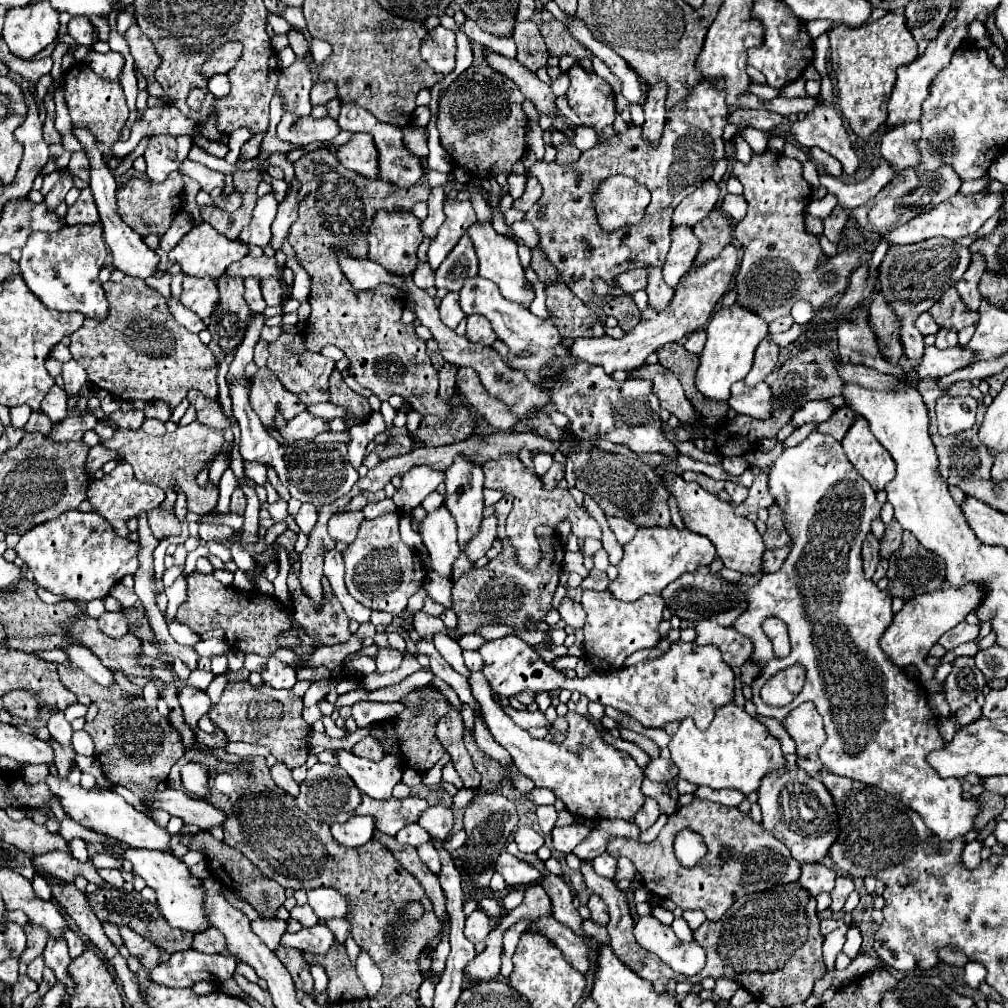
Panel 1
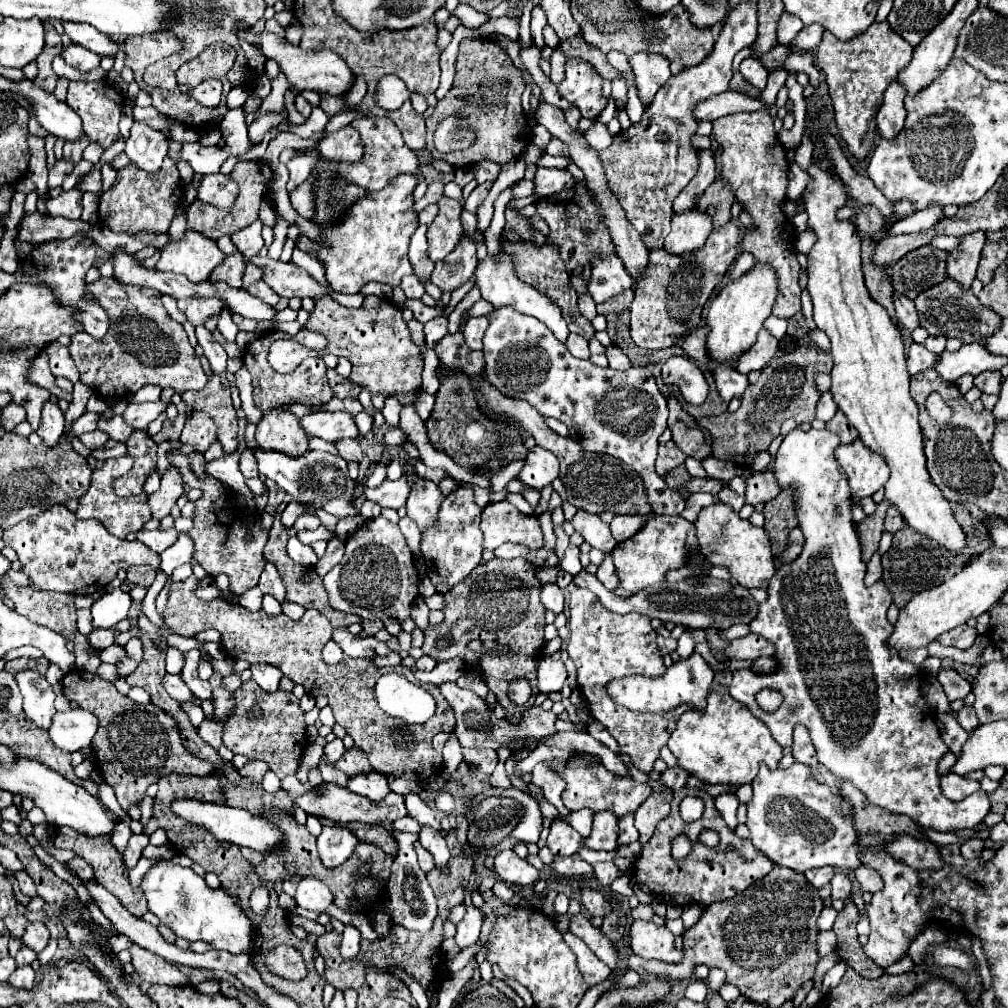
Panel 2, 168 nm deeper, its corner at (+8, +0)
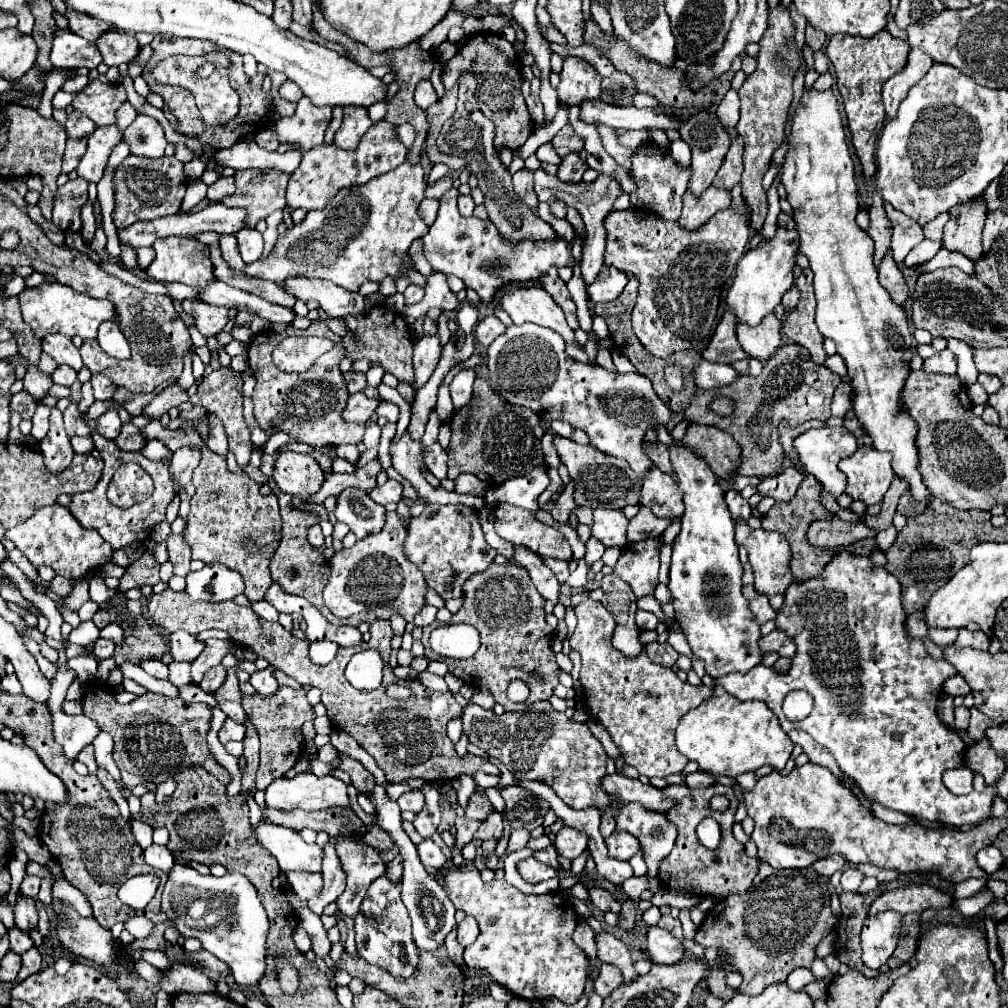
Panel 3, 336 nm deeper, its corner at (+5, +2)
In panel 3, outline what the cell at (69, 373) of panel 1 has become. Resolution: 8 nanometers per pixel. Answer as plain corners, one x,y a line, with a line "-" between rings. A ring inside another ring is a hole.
50,334
42,340
42,350
46,354
50,354
58,366
66,364
66,366
74,368
76,372
80,372
82,358
80,358
80,352
78,352
78,348
74,348
70,338
66,338
62,334

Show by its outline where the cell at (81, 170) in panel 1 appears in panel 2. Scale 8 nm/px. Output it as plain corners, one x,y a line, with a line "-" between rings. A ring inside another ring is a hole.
87,136
79,138
79,142
65,142
65,148
63,148
65,160
71,160
71,162
77,164
81,160
81,154
87,148
87,144
89,144
89,138

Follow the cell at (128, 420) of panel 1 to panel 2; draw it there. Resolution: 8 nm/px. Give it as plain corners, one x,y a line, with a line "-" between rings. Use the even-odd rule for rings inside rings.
163,400
157,402
143,402
143,404
135,404
131,402
123,414
125,422
131,424
135,430
147,430
147,426
161,414
165,412
167,404

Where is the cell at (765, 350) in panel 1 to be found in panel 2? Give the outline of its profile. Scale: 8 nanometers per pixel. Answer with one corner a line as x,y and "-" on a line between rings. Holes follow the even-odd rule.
761,328
755,346
751,346
751,350
747,350
747,354
743,354
743,358
739,358
737,370
741,374
749,374
753,370
763,370
767,366
767,362
775,356
777,348
779,348
779,342
765,328

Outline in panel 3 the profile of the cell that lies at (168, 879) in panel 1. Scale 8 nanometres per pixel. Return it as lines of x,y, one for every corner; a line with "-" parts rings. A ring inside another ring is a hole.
176,862
162,892
162,912
176,924
184,938
198,938
204,950
226,962
238,984
258,986
266,972
268,916
258,900
256,888
242,874
214,878
212,874
204,876
198,870

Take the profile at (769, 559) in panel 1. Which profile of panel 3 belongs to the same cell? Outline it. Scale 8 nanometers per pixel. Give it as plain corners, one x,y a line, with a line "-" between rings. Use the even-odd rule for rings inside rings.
838,516
830,520
814,520
808,528
808,544
818,548
836,548
836,546
848,546
862,538
876,536
874,530
870,530
862,520
856,524
844,522

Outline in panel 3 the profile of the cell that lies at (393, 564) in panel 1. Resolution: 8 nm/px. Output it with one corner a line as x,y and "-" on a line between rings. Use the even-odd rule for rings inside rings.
386,512
384,528
378,534
370,534
358,540
352,548
340,550
330,560
332,574
324,586
326,606
340,618
372,610
376,618
388,620
392,614
400,614
406,622
412,622
418,610
426,604
426,582
422,570
418,570
418,566
412,564
404,554
406,536
408,532
402,526
398,514

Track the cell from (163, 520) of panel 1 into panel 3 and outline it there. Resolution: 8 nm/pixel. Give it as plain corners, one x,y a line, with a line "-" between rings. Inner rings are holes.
190,446
180,448
172,454
168,470
170,470
172,484
174,484
174,494
178,494
180,488
184,488
186,482
190,482
192,472
198,466
198,460
200,460
198,448
190,448

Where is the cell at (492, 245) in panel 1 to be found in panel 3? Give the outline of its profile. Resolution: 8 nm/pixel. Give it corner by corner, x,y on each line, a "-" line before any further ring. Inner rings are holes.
518,286
518,288
508,290
500,298
500,304
508,312
514,324
534,322
534,324
552,328
564,338
566,352
570,354
570,358
588,362
584,348
580,348
574,338
574,330
570,330
570,326
566,324
562,308
558,308
558,304
552,300
552,296
546,290
538,286
530,286
530,288

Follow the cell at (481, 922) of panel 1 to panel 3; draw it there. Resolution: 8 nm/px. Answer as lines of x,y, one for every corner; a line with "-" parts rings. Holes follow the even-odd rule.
466,916
460,924
458,924
458,942
462,944
462,946
470,946
476,938
478,938
478,934
480,934
480,928
478,928
478,922
472,918
472,916

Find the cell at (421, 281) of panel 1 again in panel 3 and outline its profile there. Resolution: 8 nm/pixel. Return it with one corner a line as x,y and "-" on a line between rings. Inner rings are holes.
410,284
406,290
404,290
404,298
406,298
406,304
416,304
420,302
424,296
424,288
422,286
416,286
416,284

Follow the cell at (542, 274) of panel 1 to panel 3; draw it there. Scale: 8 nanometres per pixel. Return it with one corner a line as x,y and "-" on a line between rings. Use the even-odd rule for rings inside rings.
522,168
512,176
512,182
514,182
514,192
522,198
528,192
528,188
532,188
532,172

